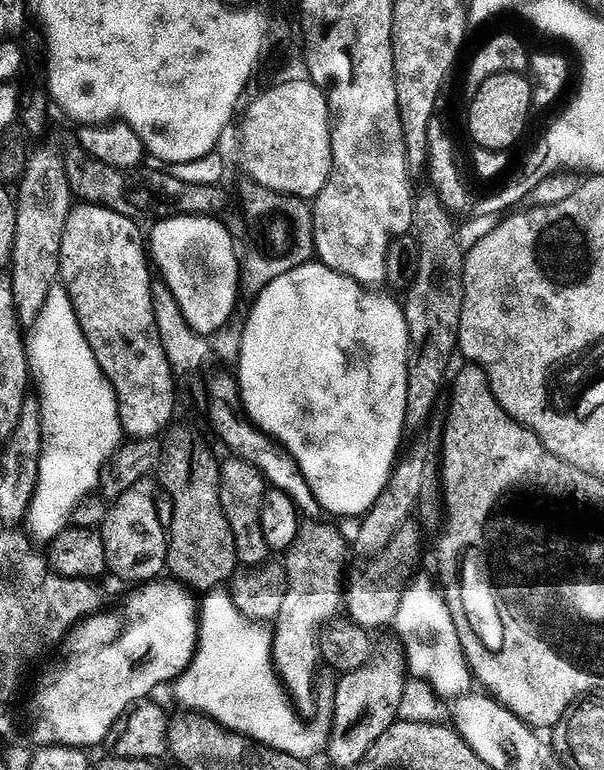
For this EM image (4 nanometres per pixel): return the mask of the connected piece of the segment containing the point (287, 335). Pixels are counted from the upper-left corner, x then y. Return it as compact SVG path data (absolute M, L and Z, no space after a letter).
M309 262L306 264L300 264L296 268L289 268L286 274L274 277L259 289L258 295L260 296L256 300L256 305L252 308L252 313L248 316L248 321L244 324L244 337L240 340L240 388L238 387L238 396L242 401L242 407L246 413L247 419L251 421L253 425L265 432L268 436L275 438L282 445L283 451L287 453L292 460L295 461L296 467L299 469L300 475L307 484L307 487L311 489L311 495L314 500L317 500L324 508L329 508L330 511L336 515L336 518L343 517L363 517L366 510L372 508L374 501L380 495L382 491L382 485L385 483L386 477L389 475L390 469L393 467L392 459L396 456L396 443L400 440L401 425L398 423L398 410L390 410L386 406L398 406L401 403L402 397L405 395L405 388L408 385L408 359L410 353L410 320L406 315L405 309L400 308L391 300L388 296L383 296L380 292L372 292L376 290L369 290L365 285L359 284L358 281L351 280L351 278L343 276L340 272L330 269L321 262Z

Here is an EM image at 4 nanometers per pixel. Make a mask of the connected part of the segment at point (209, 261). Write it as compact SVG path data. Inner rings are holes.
M173 215L153 226L150 256L156 259L159 275L173 292L189 327L200 337L212 338L227 322L236 300L238 276L232 273L234 260L228 256L216 260L216 228L212 225L211 215Z

